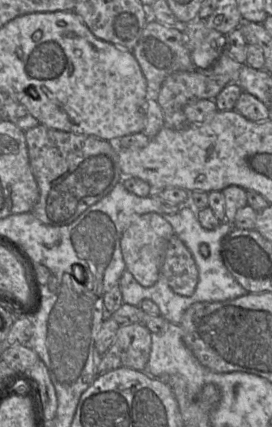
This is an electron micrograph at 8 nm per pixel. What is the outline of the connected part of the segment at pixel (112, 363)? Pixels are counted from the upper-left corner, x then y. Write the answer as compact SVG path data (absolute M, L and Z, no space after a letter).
M141 323L119 326L114 342L97 361L97 375L118 368L143 372L150 357L151 334Z

